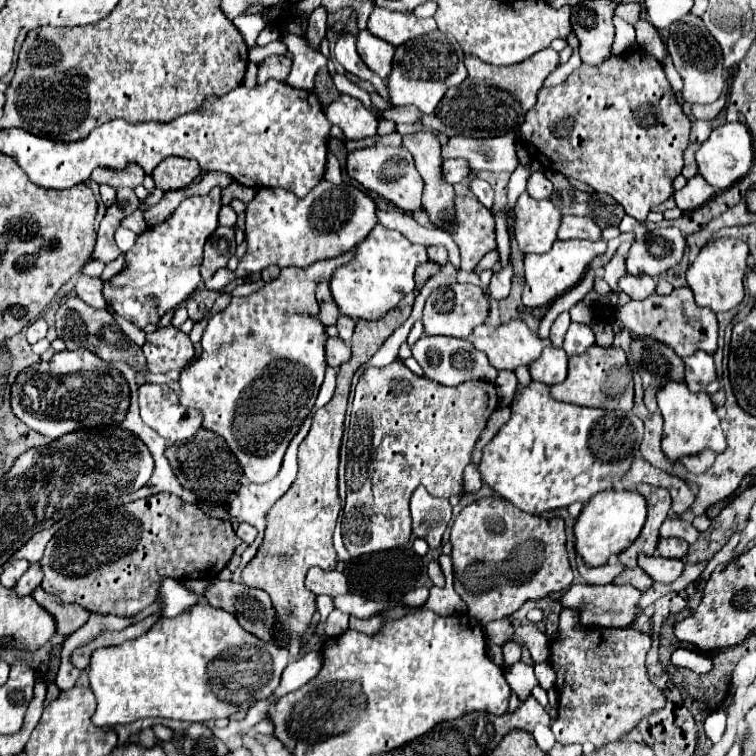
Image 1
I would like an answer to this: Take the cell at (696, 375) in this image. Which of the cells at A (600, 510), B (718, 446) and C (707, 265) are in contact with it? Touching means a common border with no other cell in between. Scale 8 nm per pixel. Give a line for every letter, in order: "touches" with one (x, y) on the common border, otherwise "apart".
A: apart
B: touches (694, 391)
C: apart

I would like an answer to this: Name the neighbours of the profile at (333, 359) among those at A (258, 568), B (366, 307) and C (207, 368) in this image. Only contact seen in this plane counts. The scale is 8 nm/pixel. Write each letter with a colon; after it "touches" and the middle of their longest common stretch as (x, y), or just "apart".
A: touches (349, 358)
B: apart
C: touches (324, 352)

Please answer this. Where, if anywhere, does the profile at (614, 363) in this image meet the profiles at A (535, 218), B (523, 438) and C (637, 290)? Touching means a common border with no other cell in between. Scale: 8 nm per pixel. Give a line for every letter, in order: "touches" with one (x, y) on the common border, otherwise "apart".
A: apart
B: touches (585, 406)
C: apart

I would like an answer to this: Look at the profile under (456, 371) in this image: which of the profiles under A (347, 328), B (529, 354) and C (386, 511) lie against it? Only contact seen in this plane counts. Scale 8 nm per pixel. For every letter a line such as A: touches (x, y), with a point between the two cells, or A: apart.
A: apart
B: touches (486, 355)
C: touches (457, 384)

